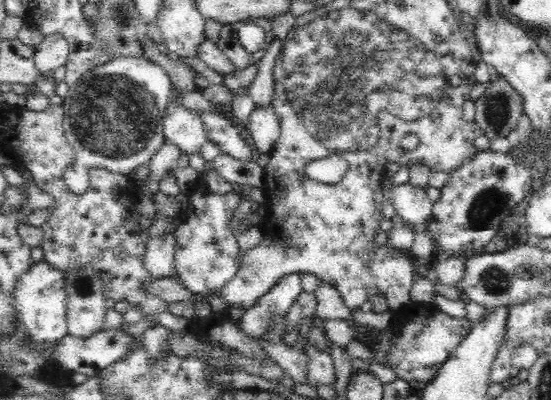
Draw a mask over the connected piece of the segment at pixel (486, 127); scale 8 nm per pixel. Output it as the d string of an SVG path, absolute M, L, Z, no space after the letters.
M495 73L495 79L491 79L486 84L485 93L474 101L474 106L474 121L478 134L486 135L490 140L509 135L510 131L516 129L520 115L524 112L524 101L521 94L515 91L514 86L500 73Z

